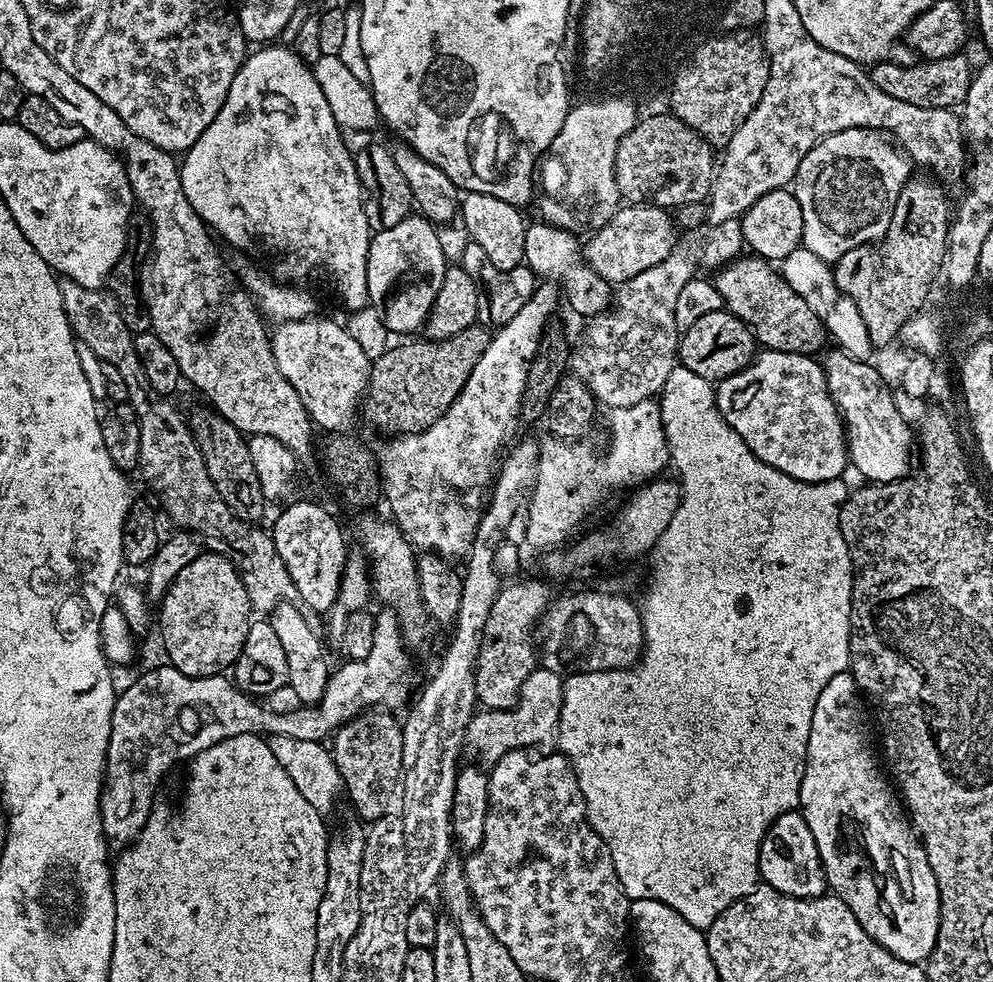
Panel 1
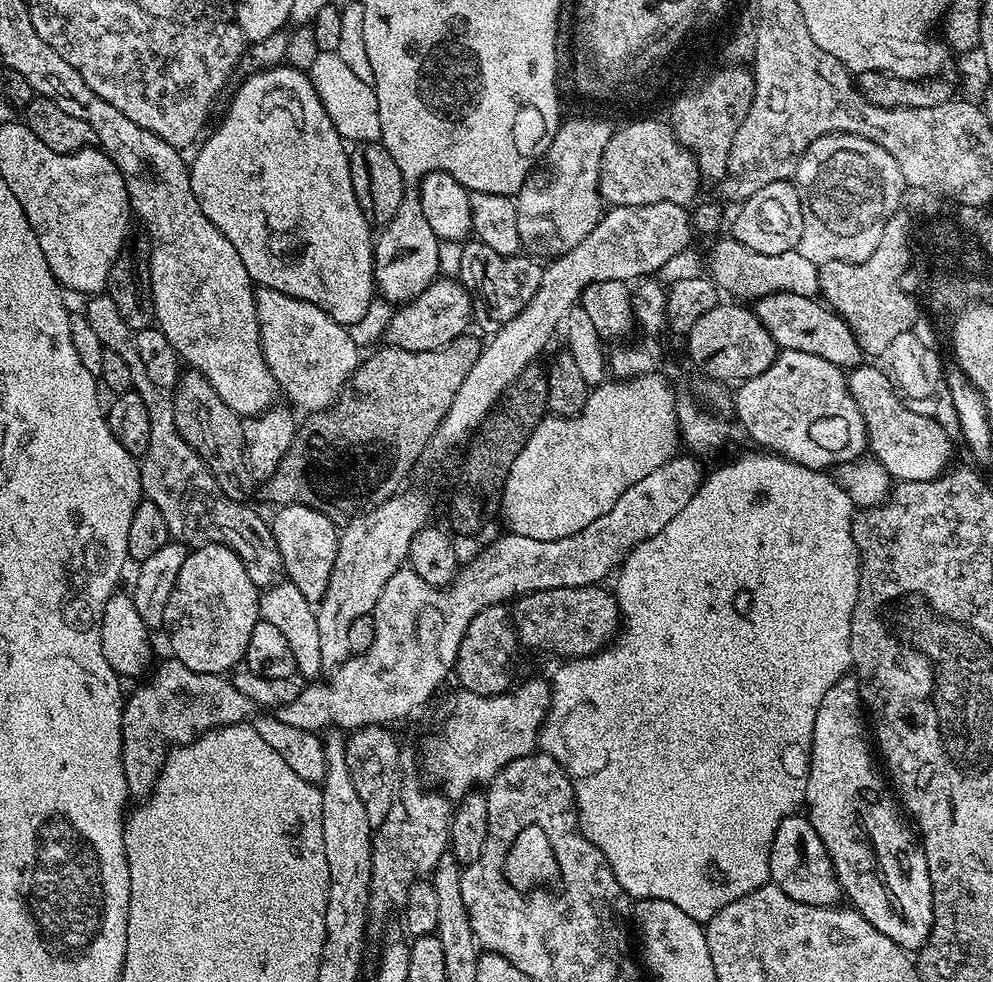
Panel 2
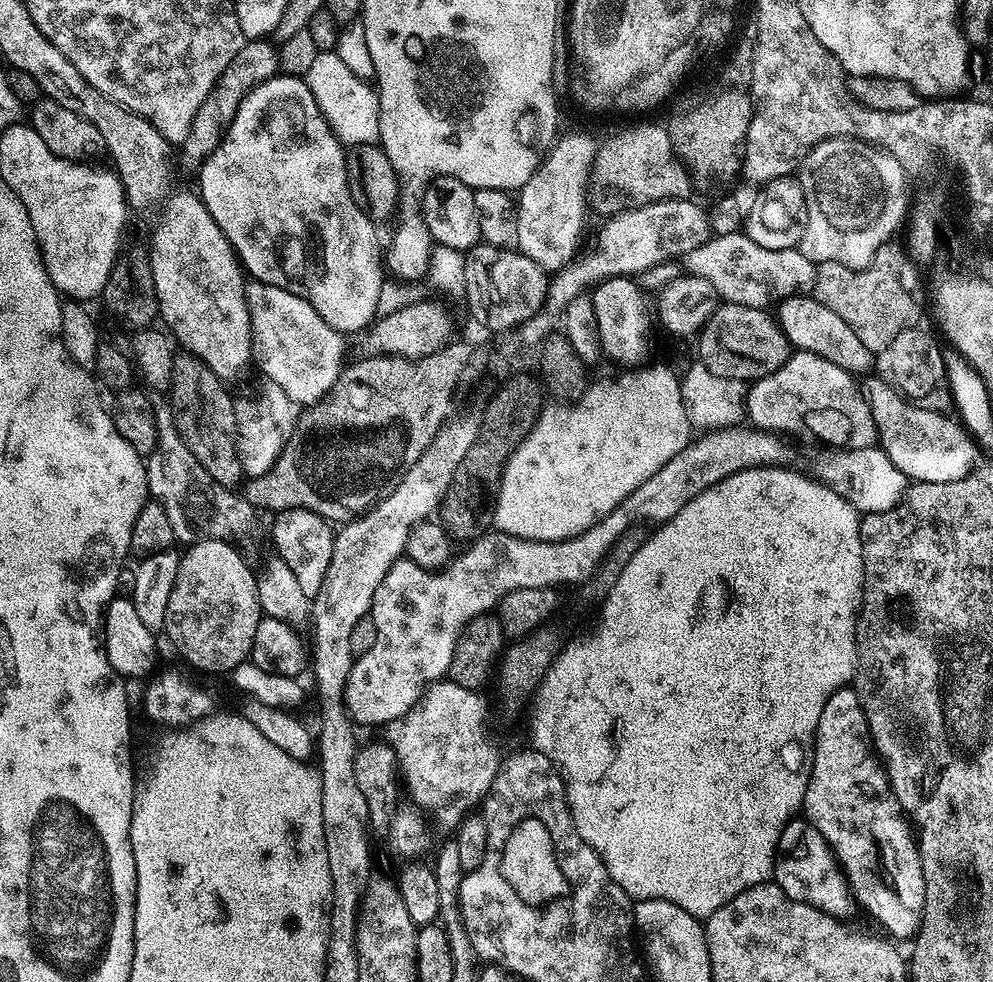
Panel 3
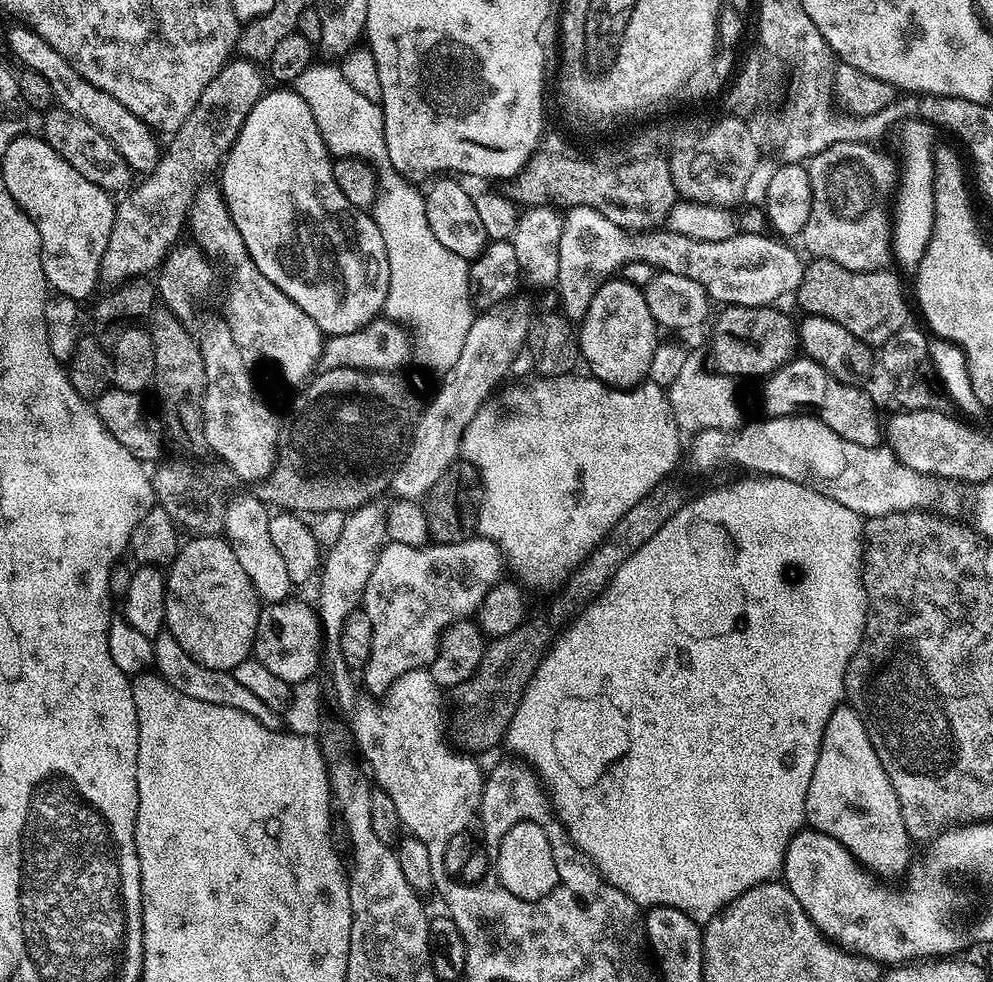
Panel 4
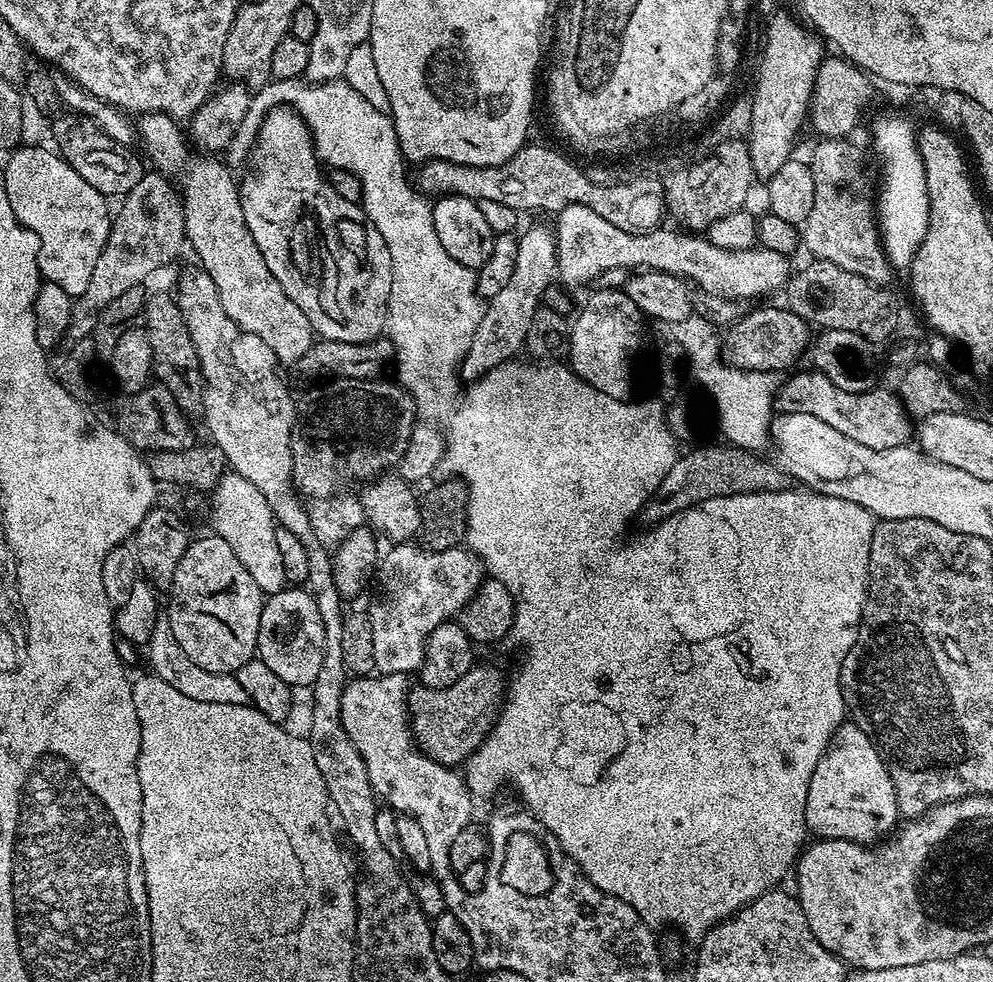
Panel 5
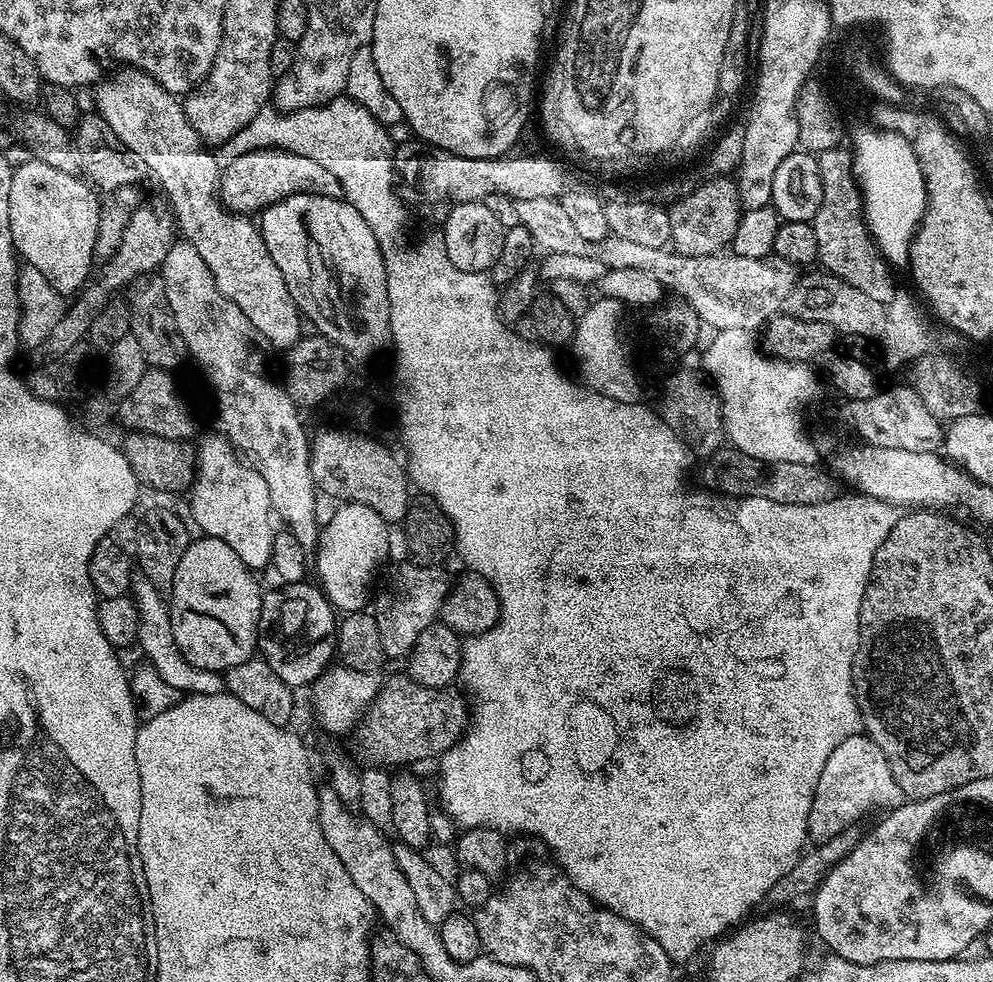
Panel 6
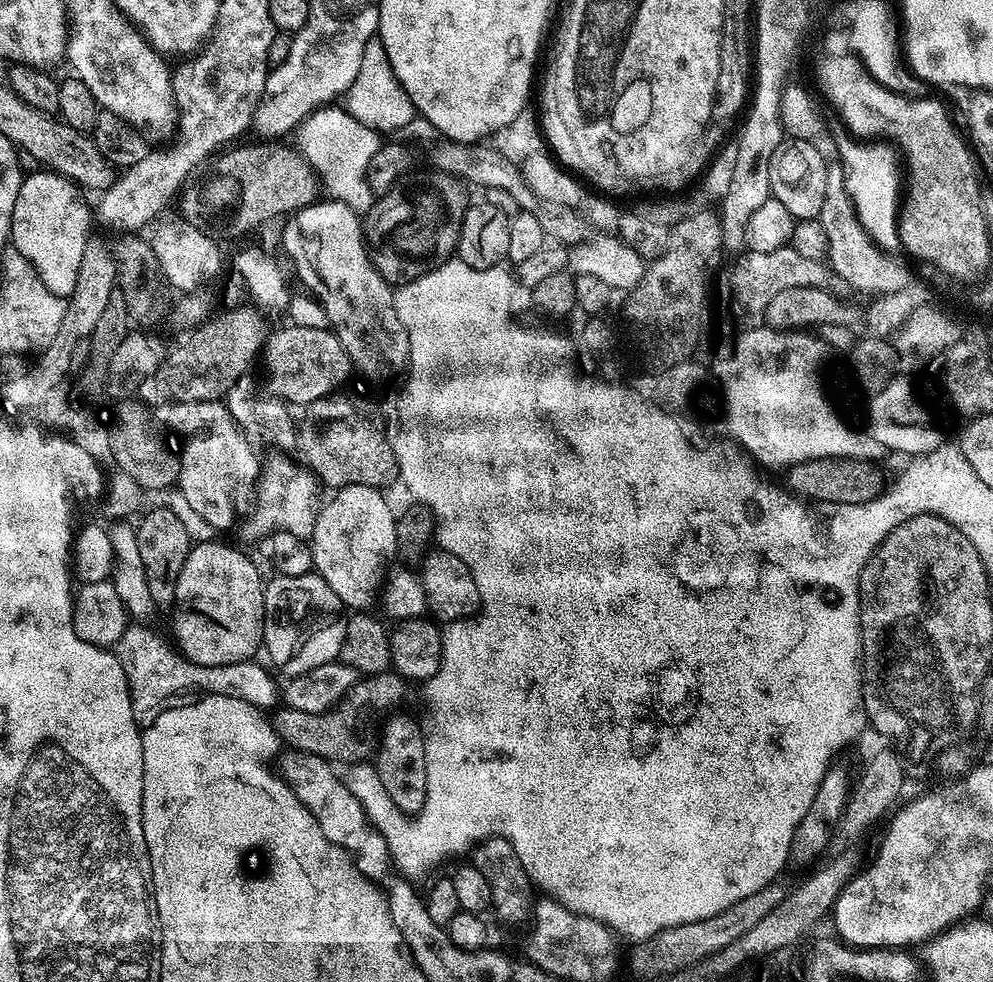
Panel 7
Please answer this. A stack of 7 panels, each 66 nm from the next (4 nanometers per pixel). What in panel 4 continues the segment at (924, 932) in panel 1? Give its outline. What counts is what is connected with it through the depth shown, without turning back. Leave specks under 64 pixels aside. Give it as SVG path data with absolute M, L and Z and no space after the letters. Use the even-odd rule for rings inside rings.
M847 702L835 708L830 714L830 722L826 722L826 730L822 734L818 750L818 762L814 762L814 774L810 778L810 790L806 790L804 814L811 827L842 842L842 846L850 850L853 858L859 860L866 866L867 871L877 877L900 875L903 877L909 871L908 859L912 856L913 845L910 843L908 827L902 818L902 810L898 806L898 798L894 794L894 786L890 786L890 778L886 770L882 770L882 762L870 742L862 718Z

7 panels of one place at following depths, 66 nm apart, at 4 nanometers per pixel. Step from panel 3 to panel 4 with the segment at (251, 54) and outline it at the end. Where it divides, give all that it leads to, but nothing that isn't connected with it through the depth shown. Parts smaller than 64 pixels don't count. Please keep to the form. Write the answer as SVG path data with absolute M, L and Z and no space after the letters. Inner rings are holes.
M241 56L229 59L210 80L189 117L171 135L159 163L116 204L114 226L100 267L100 279L105 285L119 286L133 276L147 275L163 264L181 239L182 228L187 225L200 185L219 169L237 140L247 114L263 96L264 80L261 67Z

